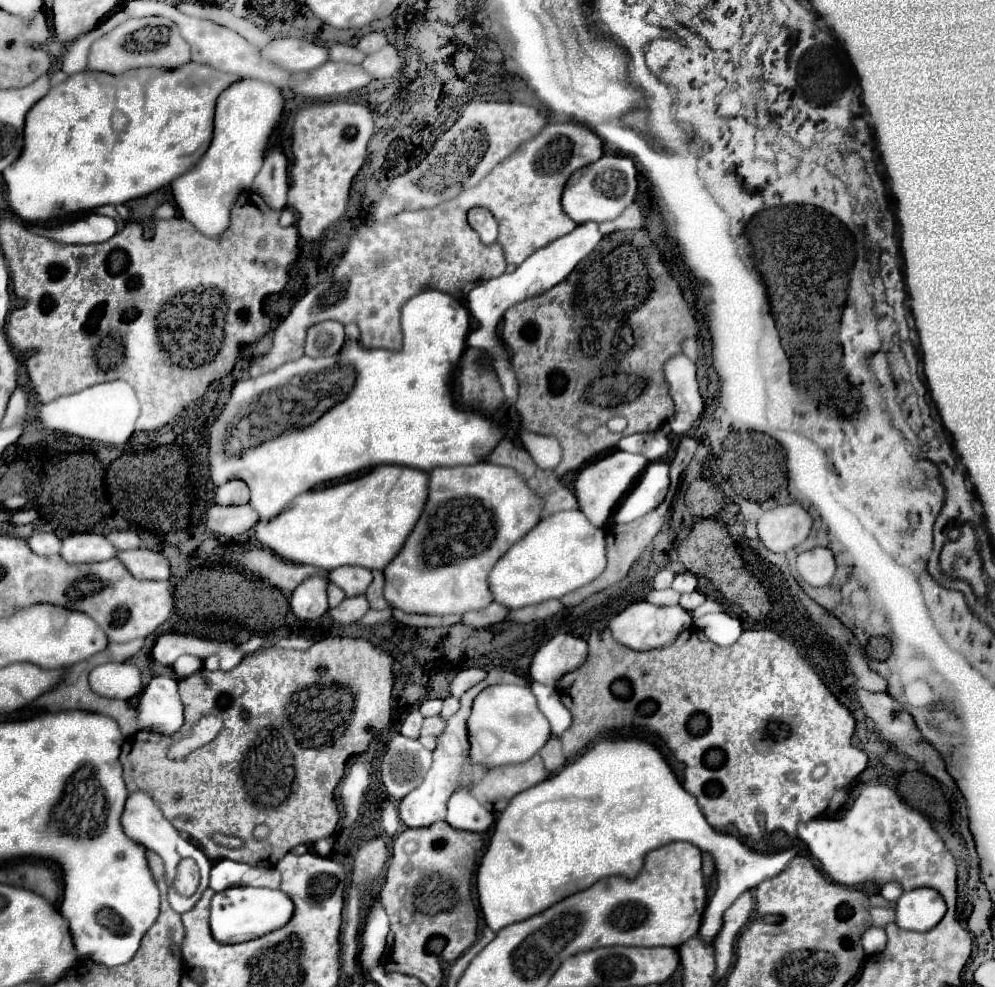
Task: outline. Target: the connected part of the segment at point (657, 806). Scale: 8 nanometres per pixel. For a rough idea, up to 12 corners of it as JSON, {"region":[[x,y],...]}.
{"region":[[599,737],[513,797],[477,871],[497,933],[645,853],[715,859],[709,944],[801,847],[715,831],[663,753]]}

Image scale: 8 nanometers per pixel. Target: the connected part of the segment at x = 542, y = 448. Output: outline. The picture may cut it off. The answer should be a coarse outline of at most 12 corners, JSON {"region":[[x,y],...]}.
{"region":[[521,431],[529,455],[543,469],[555,469],[561,447],[555,437]]}

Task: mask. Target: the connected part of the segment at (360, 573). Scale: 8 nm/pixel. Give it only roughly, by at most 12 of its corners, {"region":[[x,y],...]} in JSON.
{"region":[[339,567],[329,581],[347,597],[363,595],[373,581],[365,567]]}

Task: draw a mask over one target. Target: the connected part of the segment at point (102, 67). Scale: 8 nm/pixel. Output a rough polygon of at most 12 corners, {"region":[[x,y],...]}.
{"region":[[165,17],[127,19],[91,45],[87,69],[175,69],[189,45]]}

